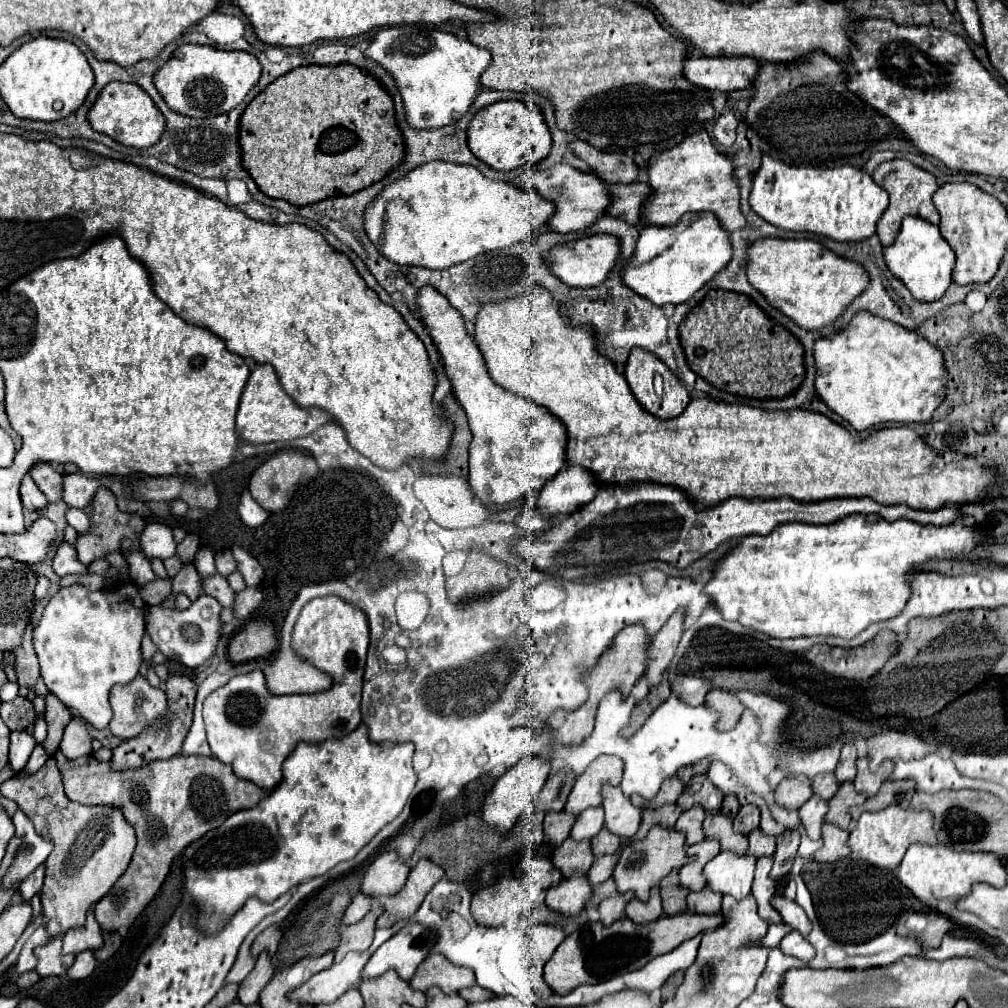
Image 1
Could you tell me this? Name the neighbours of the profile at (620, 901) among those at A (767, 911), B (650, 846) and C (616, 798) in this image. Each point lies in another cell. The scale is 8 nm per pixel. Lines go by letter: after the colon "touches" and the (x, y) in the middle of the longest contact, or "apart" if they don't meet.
A: apart
B: touches (625, 892)
C: apart

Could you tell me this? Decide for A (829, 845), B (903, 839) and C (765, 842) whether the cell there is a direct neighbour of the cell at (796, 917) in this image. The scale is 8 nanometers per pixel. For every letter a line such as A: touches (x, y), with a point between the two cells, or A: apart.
A: apart
B: apart
C: apart

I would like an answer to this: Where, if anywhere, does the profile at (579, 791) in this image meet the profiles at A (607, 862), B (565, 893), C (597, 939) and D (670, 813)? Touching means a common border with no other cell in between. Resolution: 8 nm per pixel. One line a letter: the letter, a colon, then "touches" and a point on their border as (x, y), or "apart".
A: apart
B: apart
C: apart
D: apart

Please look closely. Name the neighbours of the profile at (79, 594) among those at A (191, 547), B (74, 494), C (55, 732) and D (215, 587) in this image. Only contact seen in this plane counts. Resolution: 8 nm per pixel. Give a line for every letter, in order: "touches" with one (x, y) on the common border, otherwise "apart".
A: apart
B: apart
C: touches (62, 702)
D: apart

